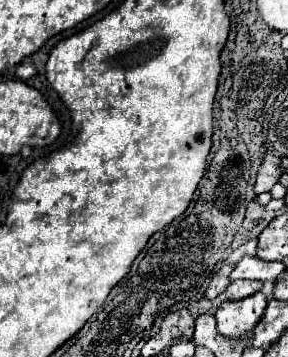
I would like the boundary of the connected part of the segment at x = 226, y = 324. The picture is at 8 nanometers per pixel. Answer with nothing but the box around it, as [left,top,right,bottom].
[216,293,268,337]

